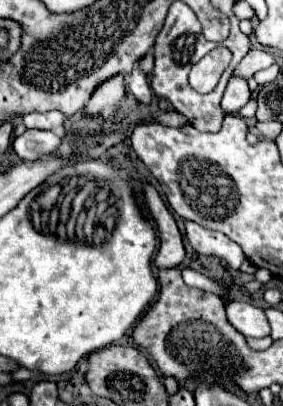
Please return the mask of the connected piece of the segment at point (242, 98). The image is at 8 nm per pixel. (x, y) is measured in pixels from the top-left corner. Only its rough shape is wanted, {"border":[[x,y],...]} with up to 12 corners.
{"border":[[230,77],[222,95],[226,113],[240,111],[248,99],[248,81]]}

